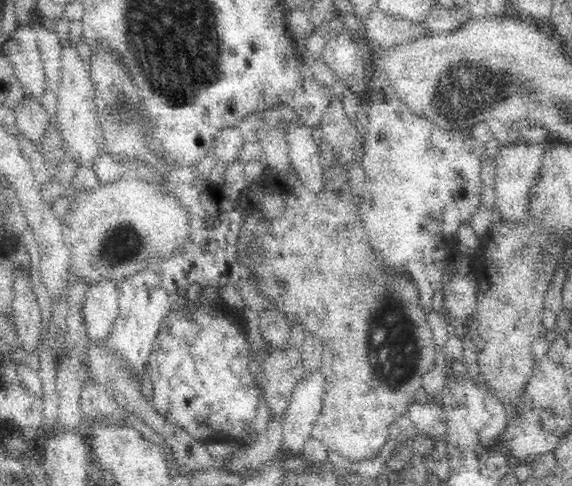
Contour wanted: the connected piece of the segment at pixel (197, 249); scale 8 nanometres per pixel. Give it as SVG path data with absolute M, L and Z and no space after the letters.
M213 152L213 157L211 157L211 171L207 173L208 176L203 175L202 179L199 179L195 175L195 167L179 167L179 169L171 169L167 171L167 189L173 191L173 195L163 195L159 189L153 189L149 183L145 181L131 181L127 179L125 183L111 183L111 191L109 191L109 185L103 185L103 187L97 187L93 193L89 193L87 197L83 197L77 205L77 217L73 219L71 226L63 226L62 231L65 237L64 243L70 251L70 274L69 280L72 284L78 279L86 279L90 285L99 285L103 281L111 280L118 283L118 296L119 296L119 313L115 319L115 325L113 331L106 335L105 338L105 349L113 351L117 358L125 359L129 363L128 369L132 373L132 377L128 378L128 382L134 382L141 384L141 377L143 377L143 371L145 371L145 365L150 362L151 350L153 349L155 340L157 339L157 334L159 333L159 328L161 324L166 323L165 317L173 303L175 302L175 293L177 291L185 291L189 285L200 285L200 286L237 286L239 281L243 277L241 273L240 263L238 261L238 235L240 234L240 227L242 226L242 211L241 208L235 209L231 216L223 216L223 224L219 225L217 221L213 221L213 217L219 217L219 205L221 205L221 193L215 185L221 186L226 177L228 167L231 167L225 159L219 159L215 157Z

